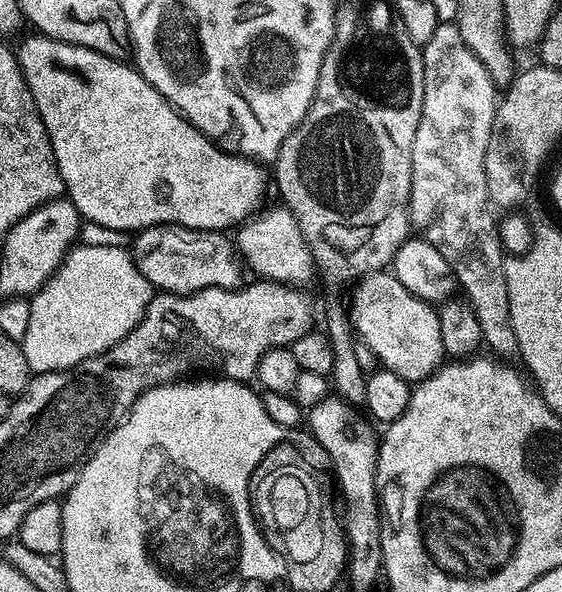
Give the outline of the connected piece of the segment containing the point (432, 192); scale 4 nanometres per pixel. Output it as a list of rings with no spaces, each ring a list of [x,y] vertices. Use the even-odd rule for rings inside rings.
[[[438,23],[435,34],[431,34],[431,42],[422,47],[422,56],[423,110],[419,118],[419,130],[415,130],[415,142],[411,146],[409,223],[420,239],[435,246],[435,250],[447,258],[460,291],[465,291],[464,299],[475,310],[475,318],[479,318],[484,347],[493,356],[499,352],[509,356],[509,352],[513,352],[515,330],[511,326],[511,302],[507,298],[507,256],[501,247],[498,217],[493,217],[494,209],[491,207],[485,173],[485,151],[491,138],[499,92],[483,62],[479,62],[479,58],[471,54],[471,46],[463,42],[463,34],[459,34],[456,23]]]

